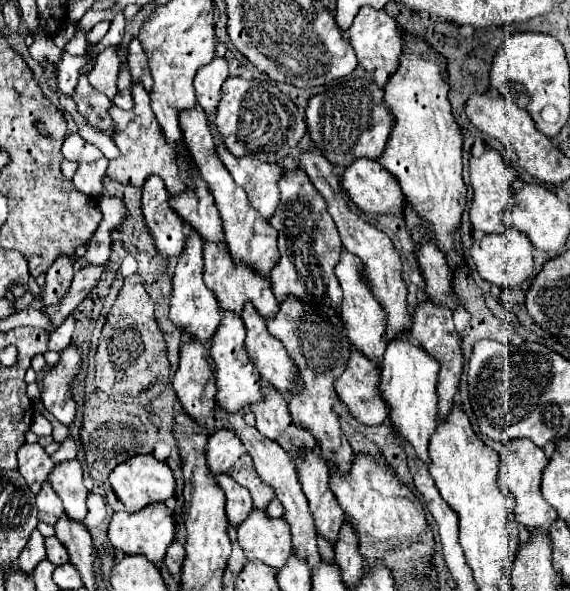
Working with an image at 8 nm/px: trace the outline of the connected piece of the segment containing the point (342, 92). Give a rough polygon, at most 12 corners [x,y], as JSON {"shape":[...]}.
{"shape":[[344,79],[310,97],[306,125],[330,163],[380,159],[394,127],[384,91]]}

